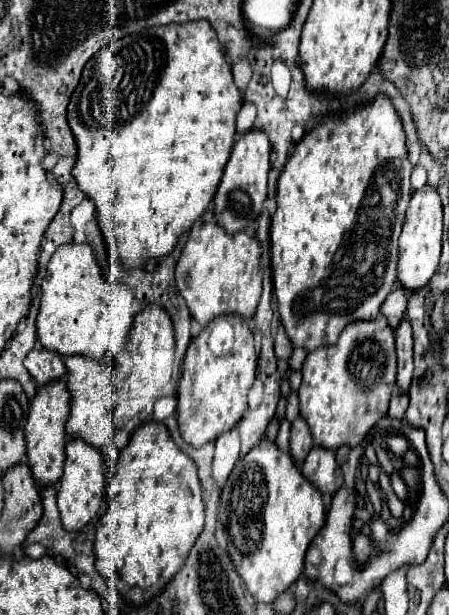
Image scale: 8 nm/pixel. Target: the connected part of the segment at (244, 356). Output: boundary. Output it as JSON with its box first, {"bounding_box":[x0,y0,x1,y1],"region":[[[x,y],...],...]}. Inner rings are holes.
{"bounding_box":[176,315,258,447],"region":[[[226,315],[226,319],[234,327],[234,345],[228,355],[214,355],[208,349],[210,327],[204,327],[202,333],[190,343],[184,357],[182,377],[176,395],[178,399],[176,417],[182,439],[192,447],[202,447],[210,441],[216,441],[222,433],[230,431],[248,409],[246,395],[256,377],[258,353],[254,349],[248,323],[244,323],[238,315]]]}

